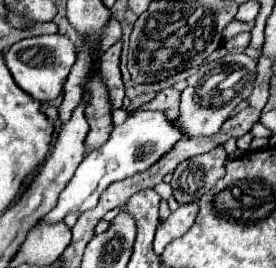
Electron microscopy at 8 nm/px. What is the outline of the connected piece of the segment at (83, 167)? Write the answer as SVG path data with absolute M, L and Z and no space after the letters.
M136 111L136 113L128 115L128 119L122 125L114 127L110 139L100 149L86 153L86 157L78 165L74 177L70 179L66 189L60 193L58 205L42 221L58 223L70 213L80 215L84 211L94 209L98 205L102 191L110 183L122 181L126 177L132 177L134 173L148 169L154 161L158 161L158 157L162 157L162 153L170 151L180 137L182 137L182 133L178 133L178 129L172 125L172 121L168 121L164 117L162 111Z

